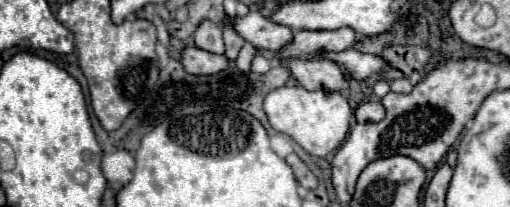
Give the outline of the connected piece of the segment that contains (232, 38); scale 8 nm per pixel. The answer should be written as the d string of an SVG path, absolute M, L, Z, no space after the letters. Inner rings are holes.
M229 25L223 27L223 39L225 39L225 47L227 47L225 57L235 59L239 49L245 45L245 39L241 39L241 35L237 35L237 31L233 31L233 27L229 27Z

